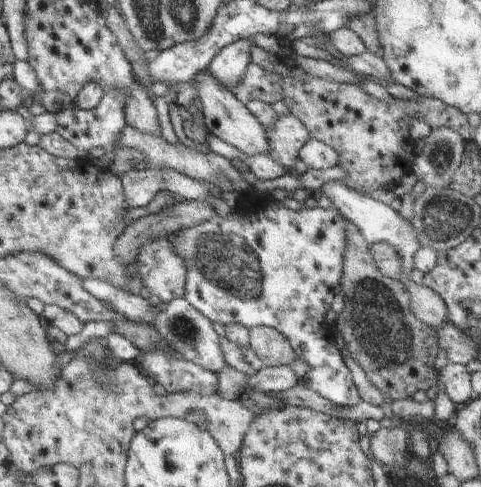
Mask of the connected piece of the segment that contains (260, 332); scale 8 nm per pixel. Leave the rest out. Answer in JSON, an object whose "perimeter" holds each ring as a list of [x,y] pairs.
{"perimeter":[[[265,325],[248,329],[248,346],[263,366],[290,366],[296,359],[287,339]]]}

